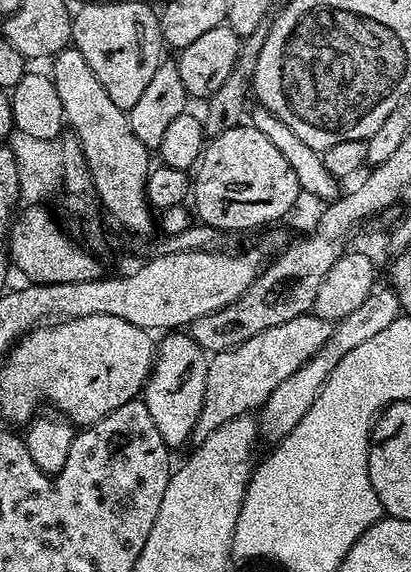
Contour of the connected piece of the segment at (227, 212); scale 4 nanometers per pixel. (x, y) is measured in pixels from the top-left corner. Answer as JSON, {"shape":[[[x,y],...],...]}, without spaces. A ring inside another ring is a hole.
{"shape":[[[239,125],[213,136],[205,144],[202,158],[192,175],[193,210],[203,224],[212,226],[221,233],[266,227],[269,223],[284,218],[293,209],[298,197],[300,197],[300,190],[296,174],[293,173],[288,161],[284,159],[284,154],[280,153],[276,145],[272,145],[267,137],[264,137],[260,129],[251,125]]]}

